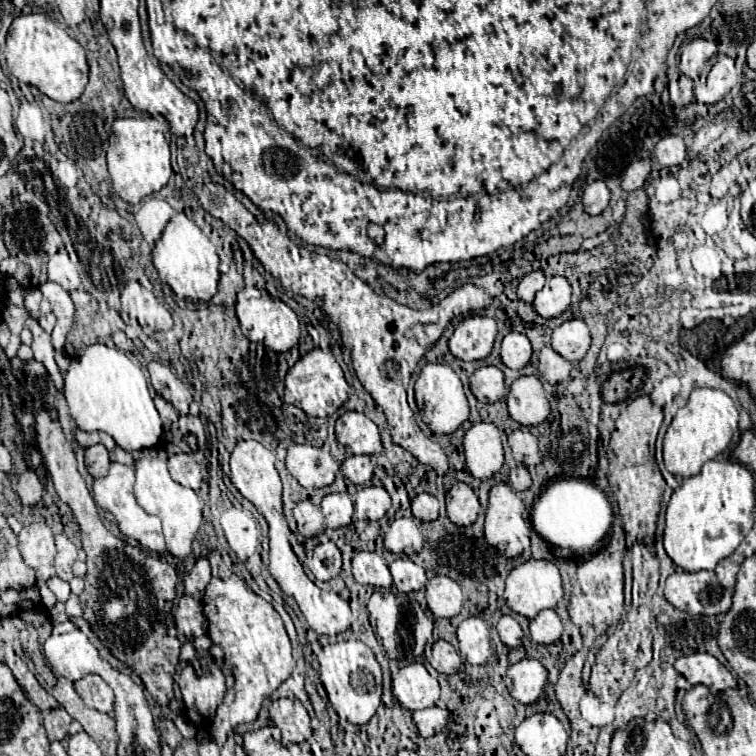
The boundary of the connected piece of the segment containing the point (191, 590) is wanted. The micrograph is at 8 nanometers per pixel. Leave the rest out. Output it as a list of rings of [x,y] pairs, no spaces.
[[[203,557],[195,563],[195,567],[191,569],[187,581],[185,581],[185,595],[189,597],[195,597],[197,601],[203,599],[203,593],[205,593],[205,587],[209,585],[209,579],[211,579],[211,567],[209,567],[209,561]]]

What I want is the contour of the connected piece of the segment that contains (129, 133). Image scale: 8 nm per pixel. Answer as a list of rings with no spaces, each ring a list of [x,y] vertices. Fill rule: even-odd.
[[[149,116],[139,119],[115,119],[109,137],[107,165],[109,165],[111,183],[123,201],[135,205],[143,197],[157,193],[161,187],[167,185],[173,173],[167,141],[171,141],[171,132],[165,120],[158,121]]]

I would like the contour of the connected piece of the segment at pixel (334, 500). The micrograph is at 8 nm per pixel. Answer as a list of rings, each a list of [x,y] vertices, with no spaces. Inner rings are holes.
[[[329,493],[321,501],[327,527],[345,527],[353,517],[353,501],[347,493]]]

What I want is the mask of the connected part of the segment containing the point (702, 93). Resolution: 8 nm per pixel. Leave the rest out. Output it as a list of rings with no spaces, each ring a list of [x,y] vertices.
[[[717,55],[715,63],[711,65],[711,71],[695,83],[695,99],[707,105],[717,103],[729,93],[729,89],[737,81],[739,81],[739,73],[735,69],[735,61],[725,55]]]

